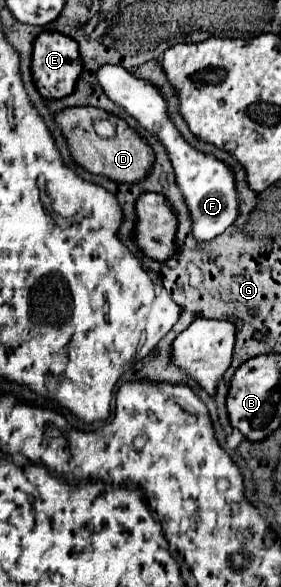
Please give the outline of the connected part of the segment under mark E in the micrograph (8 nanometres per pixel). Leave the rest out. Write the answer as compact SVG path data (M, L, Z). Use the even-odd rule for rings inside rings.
M44 31L36 41L34 41L34 57L32 57L32 75L36 81L38 91L48 97L48 99L62 99L72 93L76 87L76 81L80 79L80 73L84 71L84 63L80 61L80 51L76 41L68 35Z

